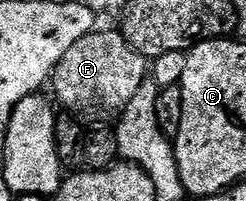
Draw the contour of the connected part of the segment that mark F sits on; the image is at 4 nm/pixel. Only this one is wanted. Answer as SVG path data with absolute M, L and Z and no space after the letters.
M93 29L82 41L74 41L62 61L58 61L52 72L50 87L56 90L55 102L61 103L69 115L79 116L81 120L111 119L119 117L133 100L134 93L149 78L150 63L139 55L119 30L100 31Z

